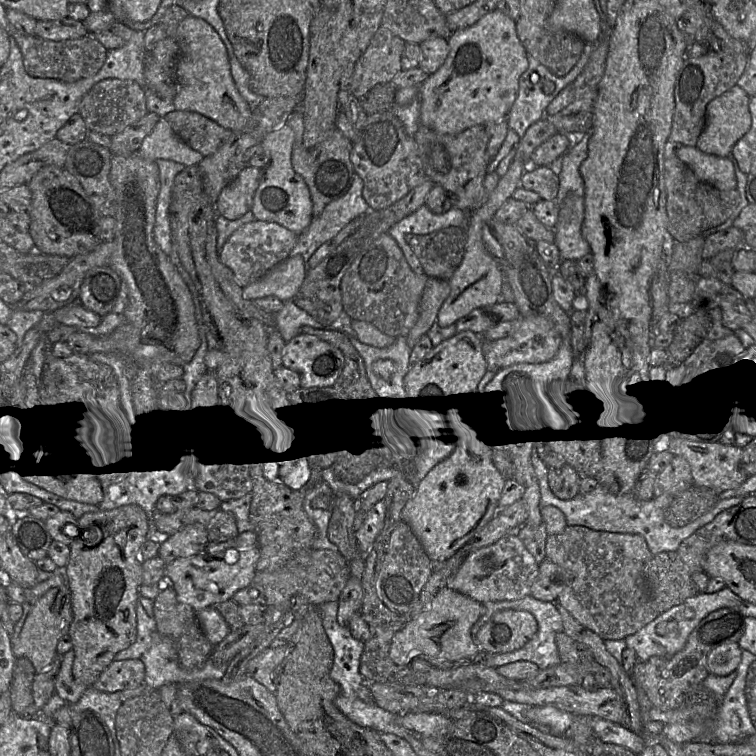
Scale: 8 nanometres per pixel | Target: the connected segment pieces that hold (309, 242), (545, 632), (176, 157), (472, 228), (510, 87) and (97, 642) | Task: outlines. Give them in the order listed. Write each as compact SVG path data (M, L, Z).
M355 172L352 184L345 195L328 203L319 216L313 217L310 225L302 232L290 256L301 255L304 262L308 262L314 252L326 241L333 238L351 220L364 216L370 211L363 195L363 180Z
M528 595L524 598L511 601L498 601L498 602L487 602L484 603L484 614L478 619L477 622L471 627L471 637L473 642L478 645L475 638L477 632L480 628L489 621L489 619L498 611L502 610L518 610L518 611L528 611L530 612L537 621L537 632L534 636L520 649L517 649L509 653L501 654L486 654L483 664L488 667L498 668L502 665L516 662L516 661L530 661L538 666L540 670L555 666L561 662L555 637L556 634L563 631L563 624L560 612L556 607L557 602L546 602L535 599L534 597Z
M160 118L141 143L138 155L149 161L172 160L185 166L198 165L204 156L183 142L165 118Z
M513 160L507 172L500 178L496 188L488 196L486 202L471 211L469 224L466 228L466 251L461 264L448 279L450 294L438 313L437 323L442 327L455 324L474 309L488 307L504 301L502 298L502 284L505 281L503 269L500 262L487 250L482 239L482 228L485 224L490 223L502 204L512 197L514 191L520 186L521 177L528 167L529 162Z
M496 9L474 25L452 33L448 45L450 52L444 64L419 86L420 124L442 134L458 134L476 125L505 119L516 100L520 76L529 66L528 53L518 38L516 22Z
M124 505L111 510L101 510L95 512L84 513L79 518L75 519L75 527L77 528L76 538L73 539L69 546L69 559L64 567L66 586L70 592L70 601L72 608L72 622L68 629L68 637L72 643L74 651L74 661L72 665L72 675L77 683L91 687L97 680L99 675L113 661L114 656L121 650L129 647L136 638L136 601L139 599L138 587L141 585L141 564L137 561L137 553L148 533L148 520L145 512L136 505Z

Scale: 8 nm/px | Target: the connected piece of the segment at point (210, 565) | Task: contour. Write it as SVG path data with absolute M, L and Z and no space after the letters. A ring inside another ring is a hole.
M257 549L198 553L187 558L178 558L164 566L164 584L173 589L177 601L197 612L228 600L235 592L247 587L255 573L258 561Z

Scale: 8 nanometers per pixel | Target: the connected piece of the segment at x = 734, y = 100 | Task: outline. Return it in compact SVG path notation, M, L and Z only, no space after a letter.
M738 84L724 94L714 98L707 105L705 126L696 146L707 154L720 157L728 156L735 143L751 128L750 99L751 97Z

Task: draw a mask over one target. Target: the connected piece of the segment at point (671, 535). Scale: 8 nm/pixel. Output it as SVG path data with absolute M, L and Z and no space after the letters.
M529 455L529 457L531 459L533 473L539 486L540 508L544 506L556 507L563 513L567 526L583 526L594 531L610 534L639 534L645 539L652 555L661 552L676 551L683 540L688 538L700 527L711 522L717 514L737 504L741 498L735 497L737 496L735 489L724 491L719 494L718 501L700 517L685 526L672 527L664 519L664 511L670 505L673 498L671 495L660 495L649 500L640 500L636 498L633 492L614 495L598 484L596 488L589 493L578 493L570 500L558 499L553 495L548 486L548 468L543 463L533 461L531 455Z

